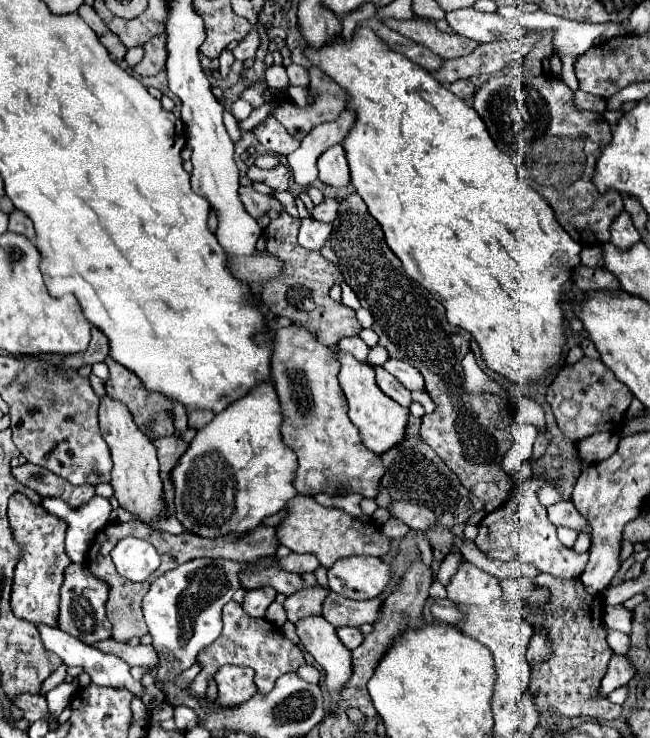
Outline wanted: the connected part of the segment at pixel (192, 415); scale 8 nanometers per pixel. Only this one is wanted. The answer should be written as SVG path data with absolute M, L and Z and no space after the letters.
M189 411L189 429L203 429L215 415L211 415L209 411Z

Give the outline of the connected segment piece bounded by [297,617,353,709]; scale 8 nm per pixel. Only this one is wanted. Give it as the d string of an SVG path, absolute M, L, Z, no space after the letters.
M305 617L297 623L297 635L303 647L325 671L325 685L329 693L331 709L337 709L341 689L347 685L353 673L351 651L341 643L333 625L323 617Z

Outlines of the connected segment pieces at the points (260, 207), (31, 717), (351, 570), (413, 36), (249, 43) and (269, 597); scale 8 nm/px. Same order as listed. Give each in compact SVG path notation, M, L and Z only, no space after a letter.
M247 185L247 187L241 187L239 189L239 199L241 199L241 203L243 203L243 207L245 207L245 211L251 215L251 217L261 217L263 213L267 213L267 209L269 207L275 207L277 211L283 211L283 207L281 207L281 203L275 199L275 197L269 197L269 195L261 195L261 193L257 193L251 185Z
M23 693L19 695L17 699L13 699L13 703L25 711L25 719L27 721L37 721L37 719L43 719L47 717L47 703L45 703L45 697L43 695L29 695L29 693Z
M351 555L337 561L329 571L329 589L349 599L371 599L385 591L391 569L379 557Z
M387 19L383 21L389 29L405 35L407 39L427 47L431 53L439 55L441 59L455 59L455 57L463 57L463 55L469 55L477 43L467 39L467 37L461 37L461 35L449 35L449 33L443 33L439 31L435 25L431 23L425 23L425 21L417 21L417 19L411 19L411 21L397 21L397 19Z
M253 25L251 31L249 31L249 37L243 37L243 41L239 41L237 47L233 49L235 59L239 59L239 61L253 59L253 57L255 57L255 51L257 51L257 47L259 47L259 43L261 43L259 31L257 31L257 27Z
M263 587L263 589L251 589L245 593L245 601L243 601L243 609L251 615L251 617L265 617L267 607L275 601L277 591L271 587Z

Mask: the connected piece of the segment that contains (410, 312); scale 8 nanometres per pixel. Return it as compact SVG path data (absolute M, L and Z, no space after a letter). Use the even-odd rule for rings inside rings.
M351 193L345 203L351 213L333 221L333 231L321 247L321 255L337 265L343 281L357 293L361 307L371 311L375 319L373 331L379 335L379 345L389 351L389 357L407 361L421 371L425 389L437 405L431 415L423 417L421 437L449 465L461 485L479 497L485 511L491 513L509 499L513 489L509 475L499 467L503 453L513 443L513 439L499 435L499 415L511 415L509 407L505 407L511 403L499 395L473 395L461 389L461 359L469 351L471 335L465 329L451 327L443 305L405 275L401 261L387 247L383 231L369 215L363 199ZM499 409L507 411L499 413Z

